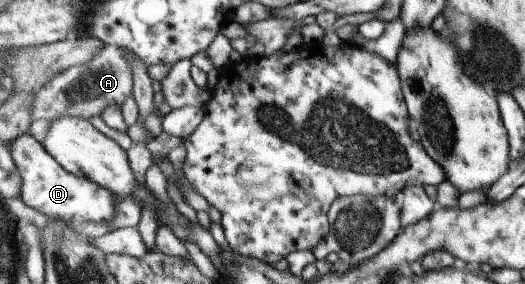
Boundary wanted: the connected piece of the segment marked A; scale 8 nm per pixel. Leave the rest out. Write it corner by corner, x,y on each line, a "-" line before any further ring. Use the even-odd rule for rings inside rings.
107,44
88,63
68,68
65,72
57,75
37,93
36,97
34,97
34,119
47,119
53,122
54,120
60,120
70,115
76,115
78,118
90,120
93,115
94,117
101,117
102,112
113,104
118,104
123,107
123,103
133,95
133,87
135,84
133,67
128,57
129,55
125,48

